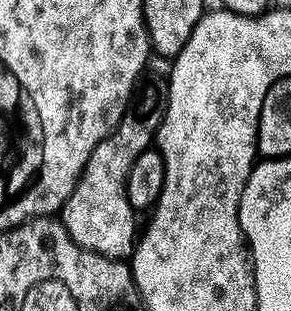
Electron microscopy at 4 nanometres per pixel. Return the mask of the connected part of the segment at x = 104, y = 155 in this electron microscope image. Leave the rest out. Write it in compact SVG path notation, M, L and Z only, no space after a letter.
M143 74L134 86L130 103L114 131L108 137L104 137L104 141L100 141L96 149L92 149L92 157L88 157L76 189L70 194L60 212L62 224L68 229L72 241L109 259L126 261L134 254L136 212L132 209L126 192L128 173L132 169L132 161L136 161L140 153L151 150L164 121L164 113L168 109L170 84L167 76L150 74Z

